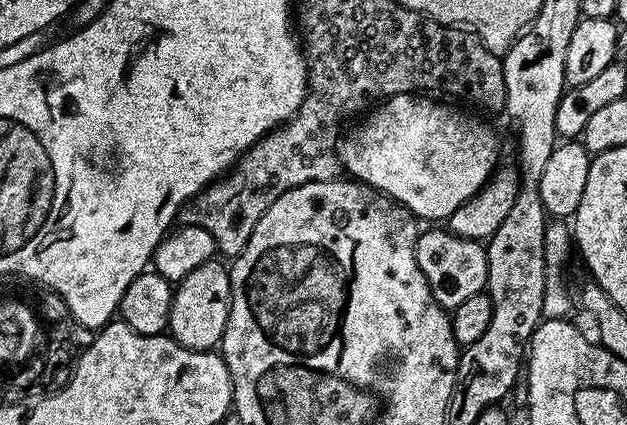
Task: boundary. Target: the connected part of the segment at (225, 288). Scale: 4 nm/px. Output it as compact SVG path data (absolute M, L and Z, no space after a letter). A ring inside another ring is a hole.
M218 259L206 261L195 273L190 273L185 279L177 282L172 299L168 333L184 347L214 351L221 346L232 307L230 271L221 263L223 264Z

